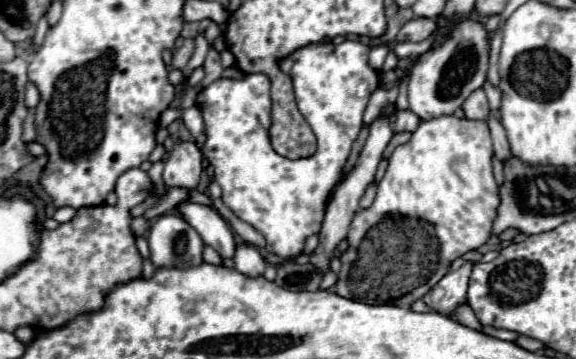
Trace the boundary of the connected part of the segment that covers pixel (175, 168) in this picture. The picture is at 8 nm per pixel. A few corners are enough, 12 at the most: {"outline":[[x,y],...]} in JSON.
{"outline":[[176,144],[162,174],[166,188],[196,188],[204,156]]}

